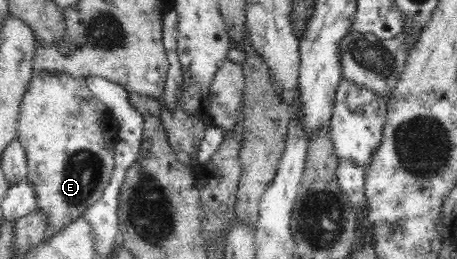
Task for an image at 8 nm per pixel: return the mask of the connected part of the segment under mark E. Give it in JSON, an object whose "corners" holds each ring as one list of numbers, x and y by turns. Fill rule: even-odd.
{"corners":[[42,71,29,80,20,105,17,137,27,154,27,179,35,189,37,209,48,216,48,231,44,240,46,243,55,233,83,218,83,213,103,195,115,167,117,130,117,124,112,121,106,105,93,95,83,78,74,78,63,72]]}

